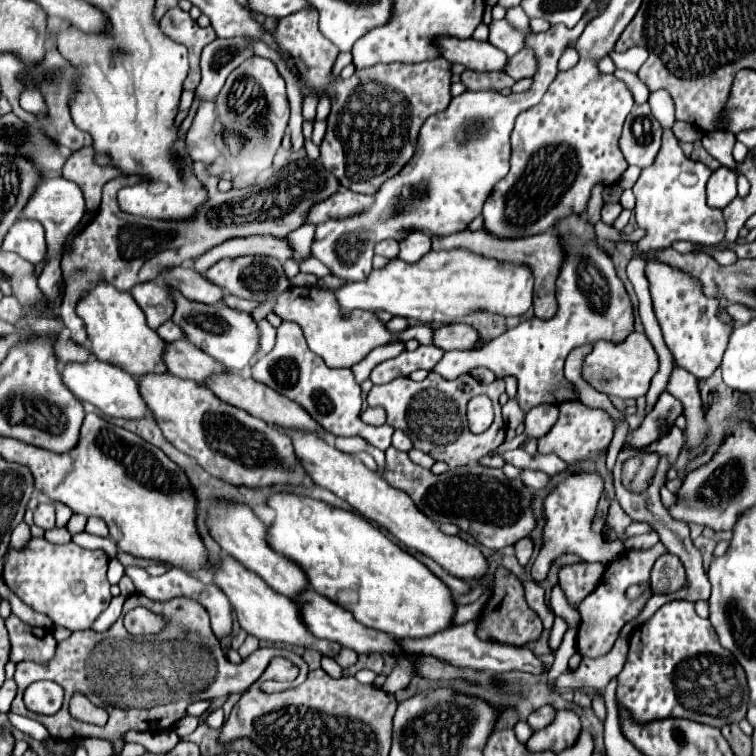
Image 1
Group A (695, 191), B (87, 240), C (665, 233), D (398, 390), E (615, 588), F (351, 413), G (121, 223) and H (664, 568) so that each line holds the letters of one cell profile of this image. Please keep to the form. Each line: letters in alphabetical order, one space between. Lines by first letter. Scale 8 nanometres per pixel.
A C
B G
D
E
F
H

